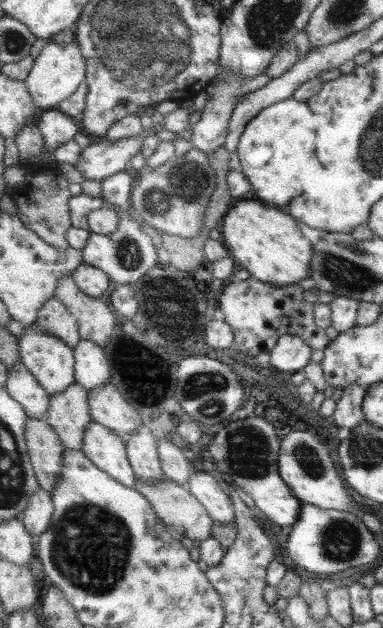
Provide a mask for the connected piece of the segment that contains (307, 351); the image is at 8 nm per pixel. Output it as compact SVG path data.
M285 334L278 337L268 354L271 367L279 372L294 374L310 362L311 349L297 335Z

